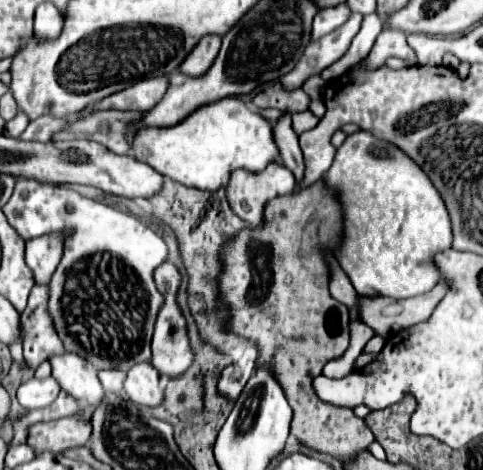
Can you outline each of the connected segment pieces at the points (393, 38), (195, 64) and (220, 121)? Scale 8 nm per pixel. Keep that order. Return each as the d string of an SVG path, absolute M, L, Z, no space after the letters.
M382 30L380 36L376 38L376 44L374 44L372 52L366 56L366 60L362 62L362 66L364 68L384 66L390 56L408 60L408 62L412 62L412 66L418 62L414 50L406 42L406 34L404 32L398 32L398 30Z
M220 36L202 38L198 42L198 46L190 52L190 56L182 62L180 72L190 76L190 78L200 78L214 64L214 58L218 56L218 50L220 50Z
M226 98L226 100L214 102L214 104L202 106L194 114L184 118L180 124L170 126L170 128L140 130L140 134L134 140L134 152L136 152L136 160L152 166L158 174L178 180L180 184L200 188L200 190L224 188L234 170L262 172L268 164L282 162L280 150L274 140L274 124L270 120L266 120L262 114L258 114L256 110L250 110L246 106L246 102L240 98Z

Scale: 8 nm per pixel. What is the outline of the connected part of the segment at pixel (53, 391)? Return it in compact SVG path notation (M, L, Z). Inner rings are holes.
M30 378L28 382L24 382L18 388L18 402L24 410L34 410L34 408L44 408L48 404L52 404L58 396L60 388L58 382L54 382L54 378Z

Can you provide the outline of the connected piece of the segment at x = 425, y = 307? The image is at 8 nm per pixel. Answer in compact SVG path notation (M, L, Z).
M440 280L434 290L424 296L414 296L406 300L392 300L386 296L360 298L360 316L362 322L368 324L378 336L388 338L398 330L426 322L426 318L430 318L430 314L448 290L448 282Z

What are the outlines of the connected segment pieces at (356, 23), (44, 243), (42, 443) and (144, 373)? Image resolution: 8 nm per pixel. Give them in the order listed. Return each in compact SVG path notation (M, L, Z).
M352 12L350 18L338 30L320 38L318 42L310 42L310 46L304 52L304 58L300 58L300 62L298 62L298 68L292 70L290 74L286 74L286 78L282 78L282 84L290 90L300 88L308 76L322 72L332 62L342 58L342 54L348 50L352 38L360 30L362 18L364 16L360 16L358 12Z
M54 232L26 242L26 264L32 268L38 284L50 282L54 270L58 268L58 262L62 260L64 240L64 232Z
M86 410L82 416L68 416L34 424L28 432L28 444L32 444L36 452L62 452L66 448L84 446L90 438L90 432L90 412Z
M138 362L126 372L124 390L132 402L144 406L158 406L164 396L160 388L160 374L150 362Z

